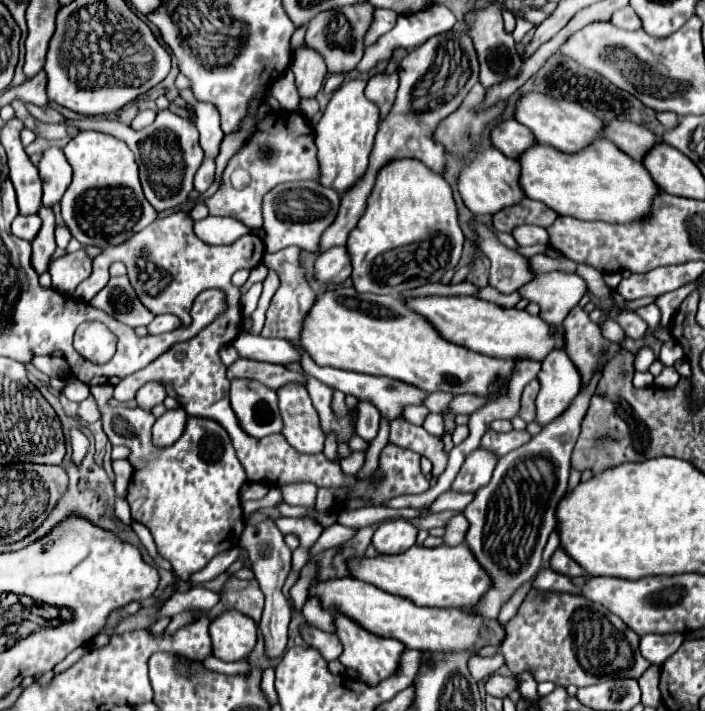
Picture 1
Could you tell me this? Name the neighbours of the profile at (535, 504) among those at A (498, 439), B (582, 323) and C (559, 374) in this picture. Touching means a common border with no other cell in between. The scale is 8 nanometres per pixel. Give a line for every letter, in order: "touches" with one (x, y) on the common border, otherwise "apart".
A: touches (516, 449)
B: touches (593, 375)
C: touches (565, 410)

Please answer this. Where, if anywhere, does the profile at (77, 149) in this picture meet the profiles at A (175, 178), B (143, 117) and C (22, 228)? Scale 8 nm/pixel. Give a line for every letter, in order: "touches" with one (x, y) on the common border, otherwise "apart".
A: touches (134, 158)
B: apart
C: apart

